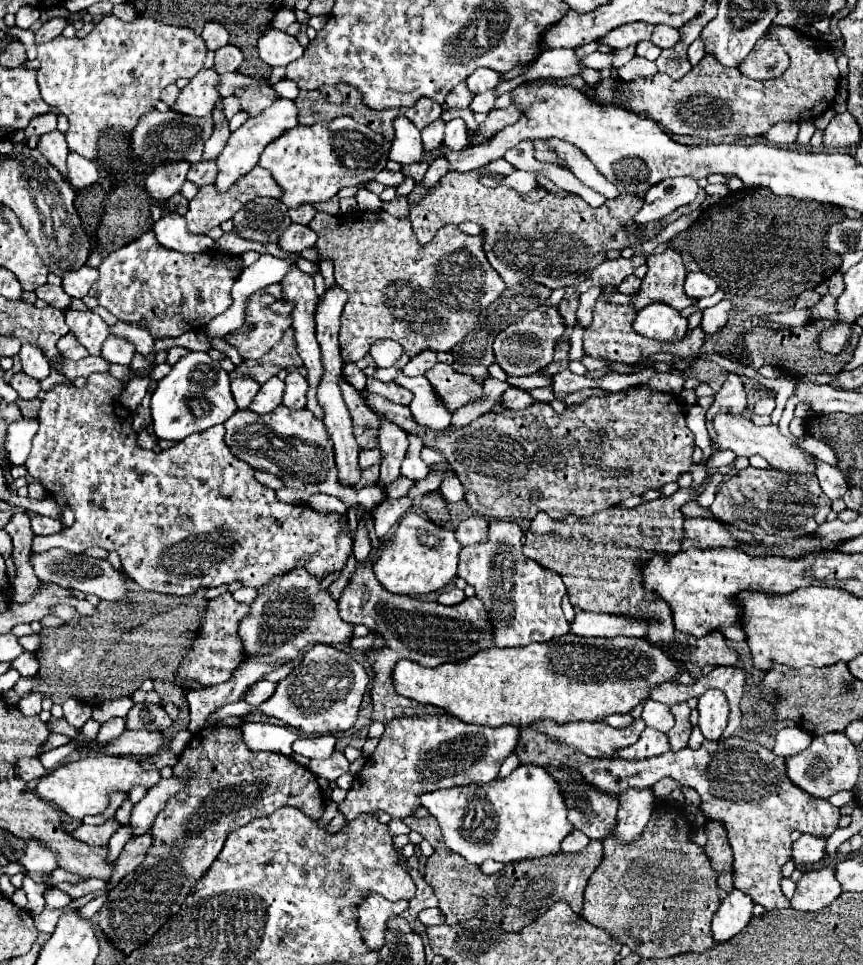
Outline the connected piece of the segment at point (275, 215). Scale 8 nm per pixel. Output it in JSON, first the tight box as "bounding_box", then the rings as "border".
{"bounding_box":[234,198,290,244],"border":[[[258,198],[250,200],[246,206],[242,206],[234,218],[234,232],[240,238],[254,240],[260,244],[278,242],[278,236],[290,226],[290,216],[286,204],[274,198]]]}

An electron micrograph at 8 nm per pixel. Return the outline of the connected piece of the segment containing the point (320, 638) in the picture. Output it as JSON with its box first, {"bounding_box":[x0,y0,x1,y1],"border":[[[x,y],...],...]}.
{"bounding_box":[186,568,354,732],"border":[[[296,568],[294,572],[288,572],[288,576],[276,576],[270,580],[270,584],[264,584],[258,590],[256,600],[250,604],[250,616],[246,616],[246,620],[242,620],[238,626],[238,636],[246,648],[246,660],[242,662],[242,668],[238,668],[238,672],[234,672],[226,684],[210,686],[204,690],[188,690],[186,694],[190,702],[190,732],[196,732],[210,712],[230,702],[238,702],[250,684],[262,680],[262,676],[268,672],[296,660],[308,644],[320,642],[346,646],[354,638],[354,626],[346,624],[338,616],[338,604],[330,592],[322,588],[322,584],[324,580],[314,580],[306,568]]]}

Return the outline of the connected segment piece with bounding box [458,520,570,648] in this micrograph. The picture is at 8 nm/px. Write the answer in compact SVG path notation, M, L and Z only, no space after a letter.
M494 520L494 522L490 522L486 544L462 548L458 576L464 578L468 584L472 584L476 588L476 596L486 604L486 612L488 612L488 620L494 630L496 646L500 646L500 648L502 646L528 646L532 642L548 642L552 638L558 638L558 636L570 632L570 624L566 622L564 612L560 608L566 586L556 572L542 568L538 562L534 562L522 554L522 530L516 522Z

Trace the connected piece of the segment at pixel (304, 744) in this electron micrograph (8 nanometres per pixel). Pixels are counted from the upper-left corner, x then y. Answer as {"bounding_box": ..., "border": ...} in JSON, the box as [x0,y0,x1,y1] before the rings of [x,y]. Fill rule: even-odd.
{"bounding_box":[292,734,336,758],"border":[[[324,734],[318,738],[298,738],[292,744],[292,750],[296,754],[308,756],[308,758],[328,758],[336,748],[336,738],[332,734]]]}

